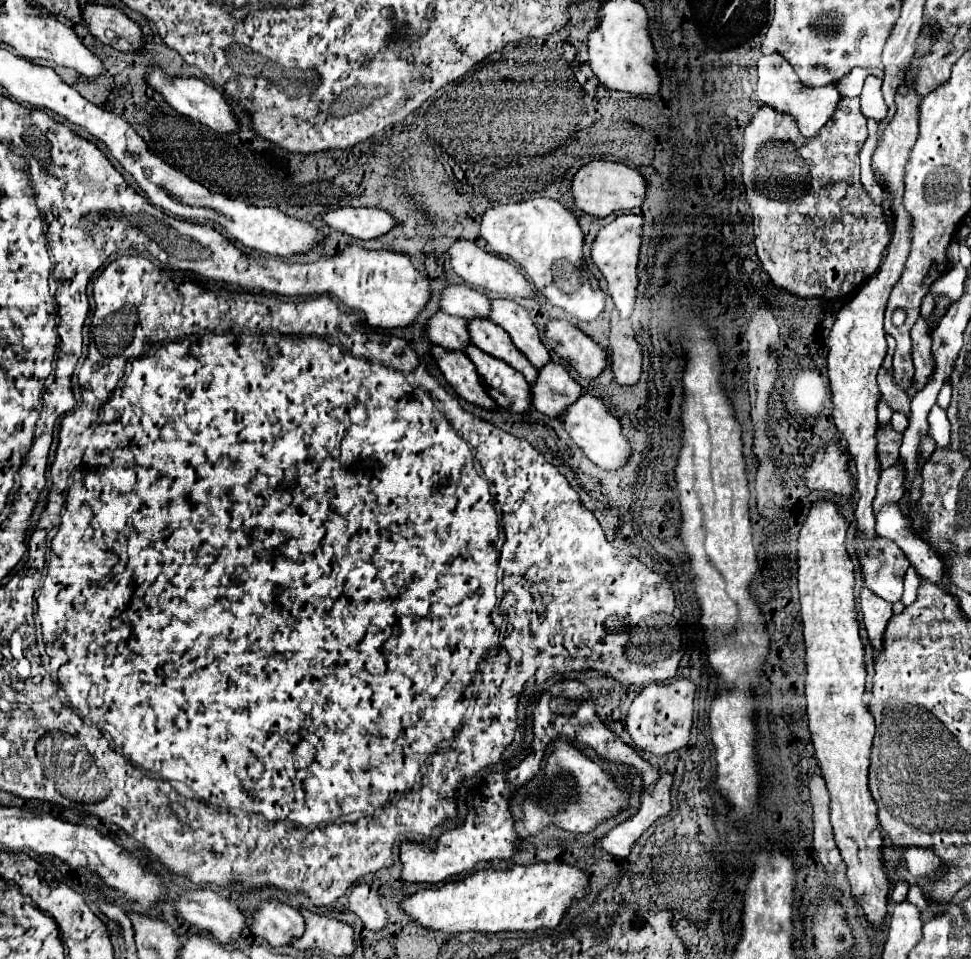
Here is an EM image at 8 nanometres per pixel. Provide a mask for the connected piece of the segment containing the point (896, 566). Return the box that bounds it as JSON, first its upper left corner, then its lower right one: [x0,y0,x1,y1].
[855,537,909,603]

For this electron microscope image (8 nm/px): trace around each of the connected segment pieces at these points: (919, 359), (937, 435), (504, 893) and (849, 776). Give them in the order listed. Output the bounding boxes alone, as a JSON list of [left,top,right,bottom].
[[911,317,931,389],[929,405,951,447],[401,863,589,935],[799,499,889,927]]

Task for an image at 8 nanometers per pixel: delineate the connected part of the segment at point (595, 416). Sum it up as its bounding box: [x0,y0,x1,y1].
[559,391,629,469]

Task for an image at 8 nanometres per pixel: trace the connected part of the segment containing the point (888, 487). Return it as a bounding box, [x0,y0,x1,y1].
[873,463,903,515]

